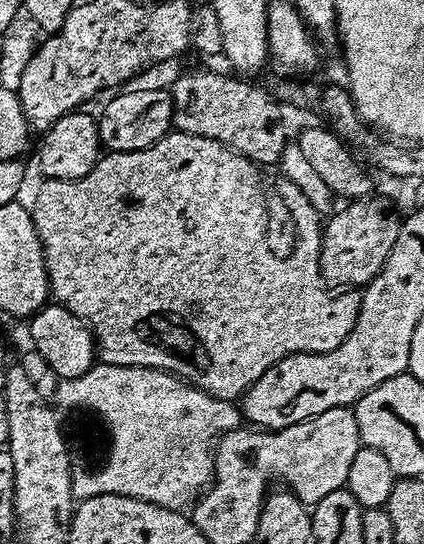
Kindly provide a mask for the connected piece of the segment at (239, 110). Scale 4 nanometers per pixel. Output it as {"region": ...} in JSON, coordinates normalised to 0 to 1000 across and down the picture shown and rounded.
{"region":[[[443,131],[436,138],[420,140],[415,154],[401,160],[410,193],[408,235],[467,252],[495,252],[505,259],[552,274],[564,285],[578,285],[592,300],[606,303],[658,301],[667,276],[684,261],[679,241],[670,235],[670,211],[660,206],[663,191],[625,162],[623,169],[618,162],[583,153],[587,149],[583,143],[540,136],[526,138],[519,131]]]}

